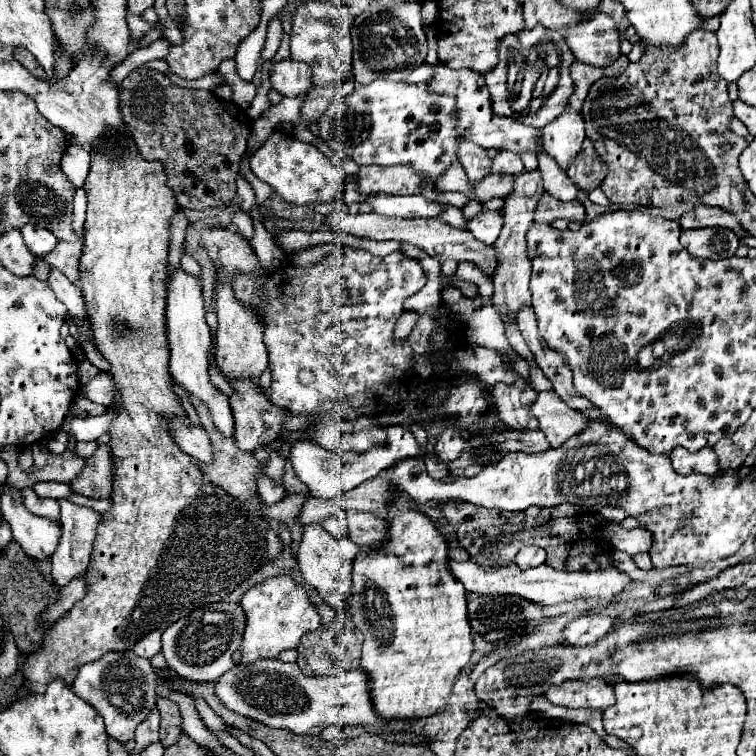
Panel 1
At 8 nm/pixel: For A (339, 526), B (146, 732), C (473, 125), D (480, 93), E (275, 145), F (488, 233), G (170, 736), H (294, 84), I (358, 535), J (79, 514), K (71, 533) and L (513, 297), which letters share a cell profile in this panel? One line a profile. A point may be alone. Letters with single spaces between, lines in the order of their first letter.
A
B
C D
E
F
G
H
I
J K
L

